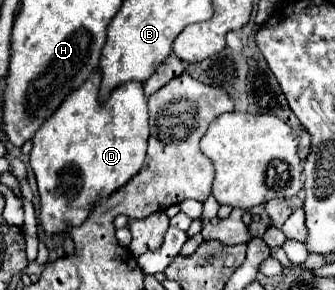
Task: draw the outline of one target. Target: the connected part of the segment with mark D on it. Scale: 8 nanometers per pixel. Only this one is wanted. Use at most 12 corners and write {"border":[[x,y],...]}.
{"border":[[99,71],[33,137],[39,223],[81,225],[145,163],[143,85]]}

